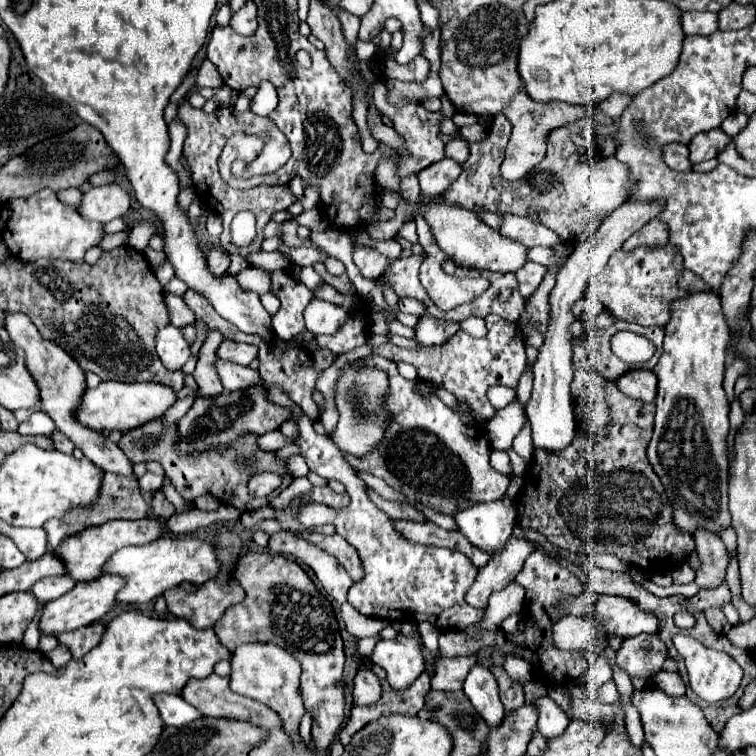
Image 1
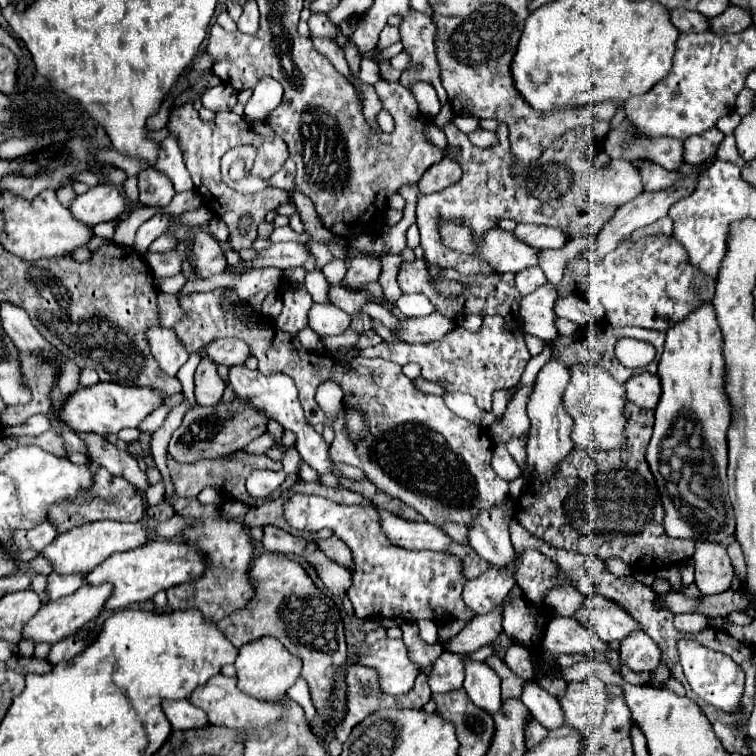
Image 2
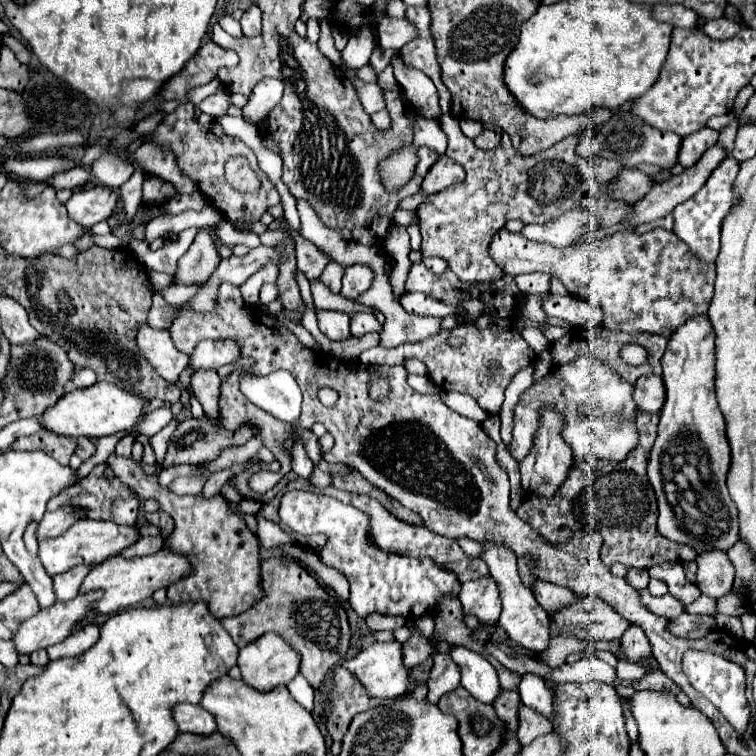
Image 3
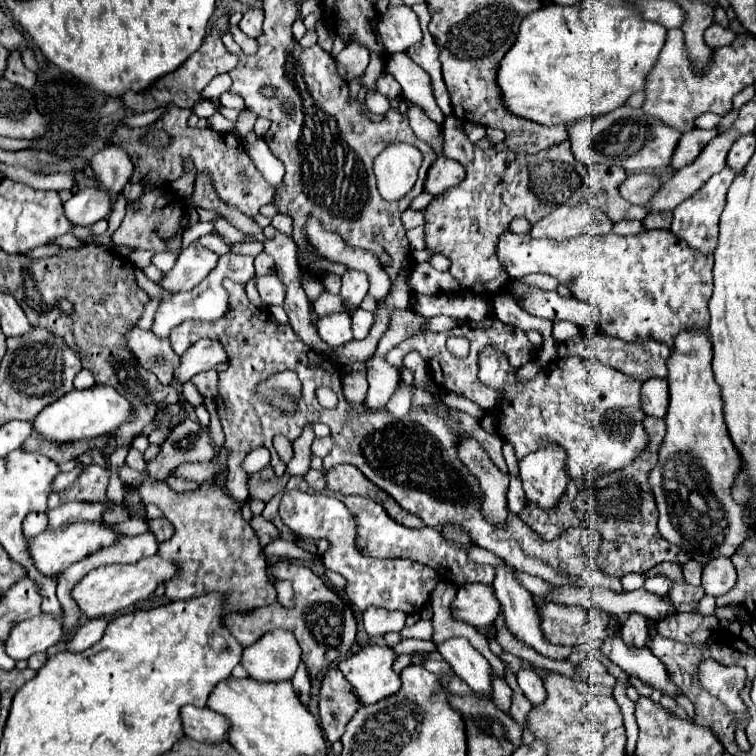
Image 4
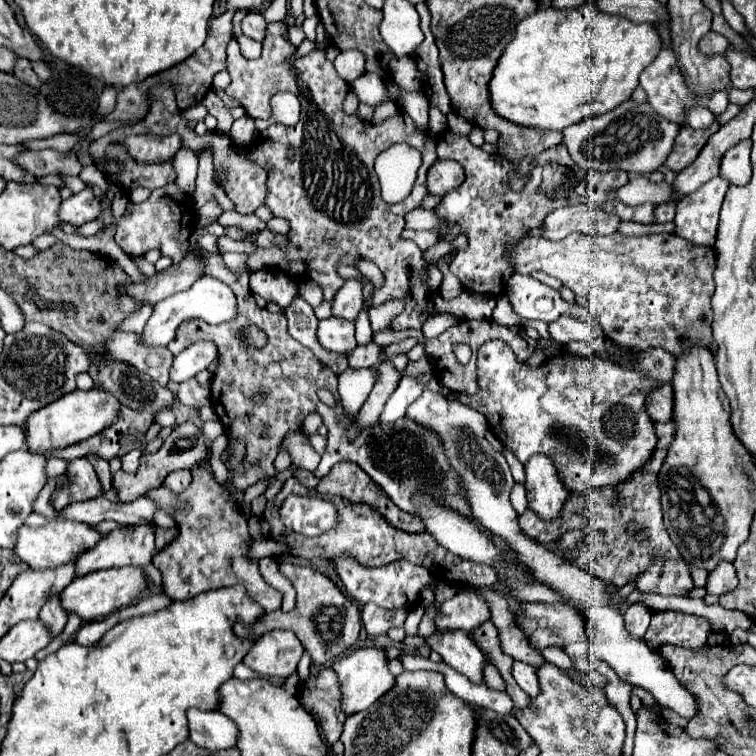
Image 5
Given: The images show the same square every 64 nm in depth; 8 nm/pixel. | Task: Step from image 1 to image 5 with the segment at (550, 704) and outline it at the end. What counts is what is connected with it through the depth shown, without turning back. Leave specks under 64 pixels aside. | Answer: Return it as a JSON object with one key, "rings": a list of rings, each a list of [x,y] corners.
{"rings":[[[514,662],[514,678],[518,682],[518,686],[530,696],[536,698],[540,694],[540,686],[538,686],[538,676],[536,676],[536,668],[524,662]]]}

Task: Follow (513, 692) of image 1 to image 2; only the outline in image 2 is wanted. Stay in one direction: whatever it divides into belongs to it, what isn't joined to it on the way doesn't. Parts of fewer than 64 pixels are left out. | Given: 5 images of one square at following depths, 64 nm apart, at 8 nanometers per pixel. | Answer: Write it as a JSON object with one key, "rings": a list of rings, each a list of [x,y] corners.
{"rings":[[[490,656],[488,658],[488,666],[500,676],[502,680],[502,700],[508,700],[508,698],[520,698],[522,696],[522,690],[524,690],[524,680],[520,676],[516,676],[500,658],[496,656]]]}

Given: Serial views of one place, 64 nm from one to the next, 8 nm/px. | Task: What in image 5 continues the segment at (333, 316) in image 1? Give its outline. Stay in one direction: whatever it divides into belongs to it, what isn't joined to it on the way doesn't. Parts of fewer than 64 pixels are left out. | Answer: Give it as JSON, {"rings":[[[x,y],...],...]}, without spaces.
{"rings":[[[326,318],[318,324],[318,342],[332,352],[348,354],[352,348],[356,348],[354,338],[354,322],[344,318]]]}

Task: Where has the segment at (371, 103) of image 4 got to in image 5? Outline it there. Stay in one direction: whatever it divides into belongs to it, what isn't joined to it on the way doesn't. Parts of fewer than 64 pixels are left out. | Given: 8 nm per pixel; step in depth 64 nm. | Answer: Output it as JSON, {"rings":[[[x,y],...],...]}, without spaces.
{"rings":[[[386,100],[384,104],[380,102],[380,104],[376,104],[376,106],[374,106],[372,122],[374,124],[380,124],[384,120],[394,116],[396,112],[398,112],[398,105],[396,104],[396,102],[391,100]]]}

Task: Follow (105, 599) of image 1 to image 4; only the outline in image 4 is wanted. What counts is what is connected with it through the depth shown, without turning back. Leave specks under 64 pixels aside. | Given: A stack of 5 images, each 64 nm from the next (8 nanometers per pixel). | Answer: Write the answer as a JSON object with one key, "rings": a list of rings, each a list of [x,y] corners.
{"rings":[[[42,612],[12,628],[6,640],[6,652],[14,660],[30,658],[36,652],[46,652],[46,648],[58,644],[62,636],[64,636],[64,612],[60,614]]]}

